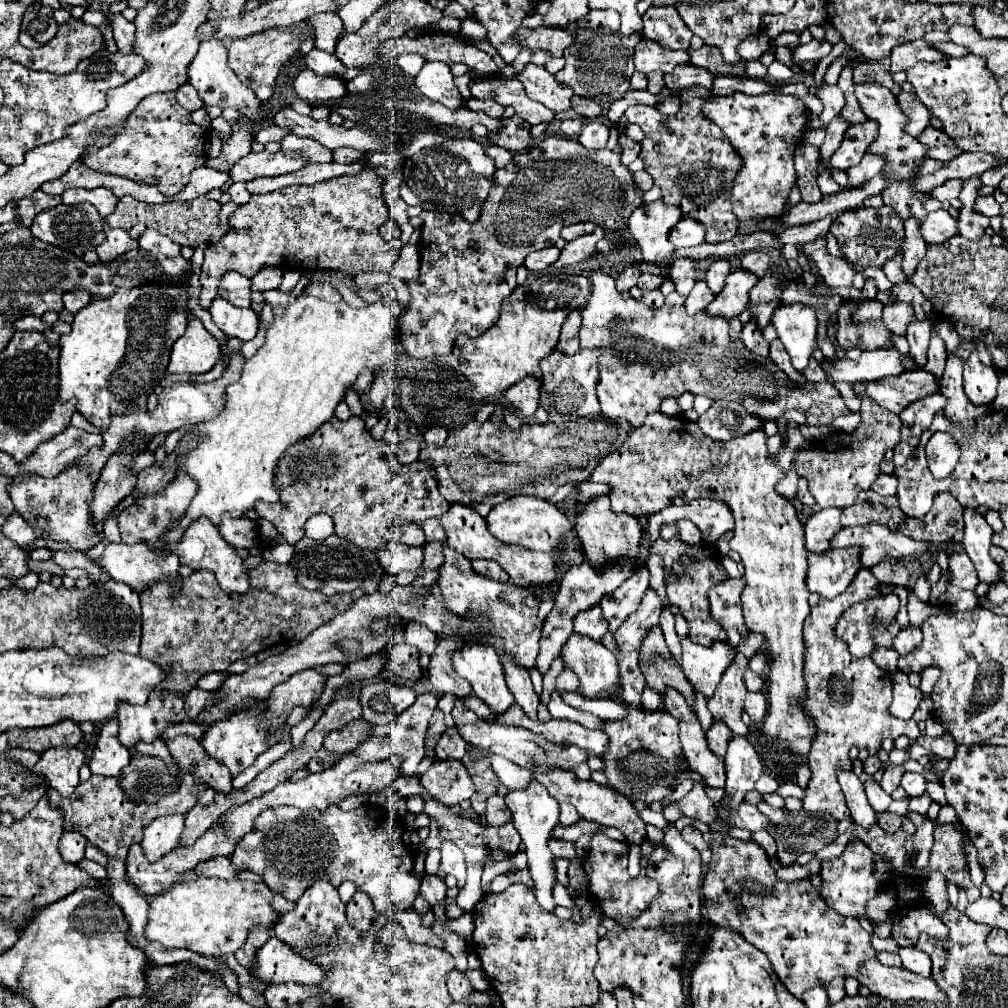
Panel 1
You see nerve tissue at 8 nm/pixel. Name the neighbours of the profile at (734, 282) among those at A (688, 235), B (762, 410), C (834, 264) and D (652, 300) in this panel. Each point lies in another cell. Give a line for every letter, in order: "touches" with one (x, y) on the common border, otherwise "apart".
A: apart
B: touches (720, 317)
C: apart
D: apart

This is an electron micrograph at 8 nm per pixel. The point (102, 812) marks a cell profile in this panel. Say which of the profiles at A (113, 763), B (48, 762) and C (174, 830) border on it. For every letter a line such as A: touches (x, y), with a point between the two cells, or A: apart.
A: touches (105, 776)
B: touches (61, 793)
C: touches (159, 816)

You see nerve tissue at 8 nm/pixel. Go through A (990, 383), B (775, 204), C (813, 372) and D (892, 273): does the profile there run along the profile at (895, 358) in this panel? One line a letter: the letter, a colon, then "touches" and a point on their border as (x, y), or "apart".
A: apart
B: apart
C: touches (823, 369)
D: apart

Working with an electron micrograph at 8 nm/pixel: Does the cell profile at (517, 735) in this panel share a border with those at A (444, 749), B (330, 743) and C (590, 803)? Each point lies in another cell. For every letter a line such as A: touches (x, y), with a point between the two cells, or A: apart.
A: touches (460, 736)
B: apart
C: touches (563, 770)

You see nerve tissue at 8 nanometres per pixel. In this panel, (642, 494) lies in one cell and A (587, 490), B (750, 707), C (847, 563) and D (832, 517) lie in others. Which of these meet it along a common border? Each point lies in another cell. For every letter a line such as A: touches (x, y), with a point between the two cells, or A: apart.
A: touches (602, 483)
B: touches (766, 707)
C: touches (806, 575)
D: touches (804, 540)

